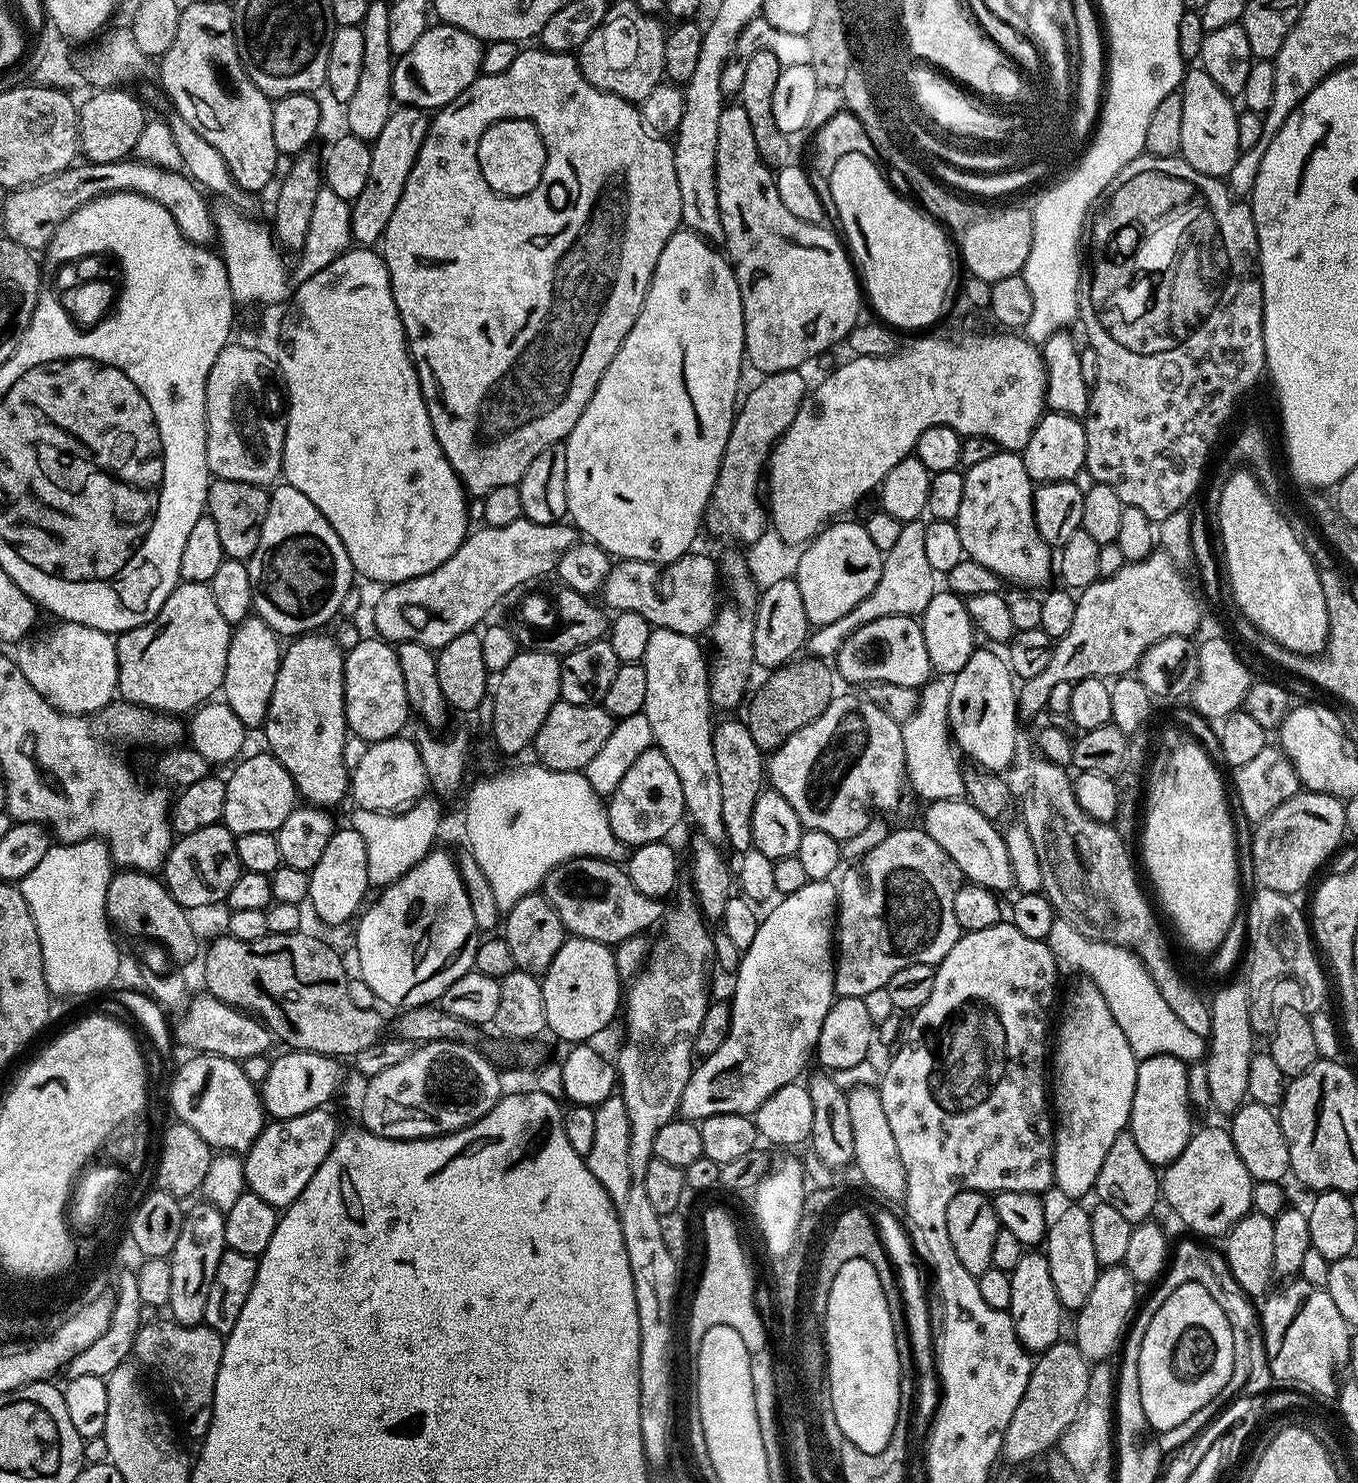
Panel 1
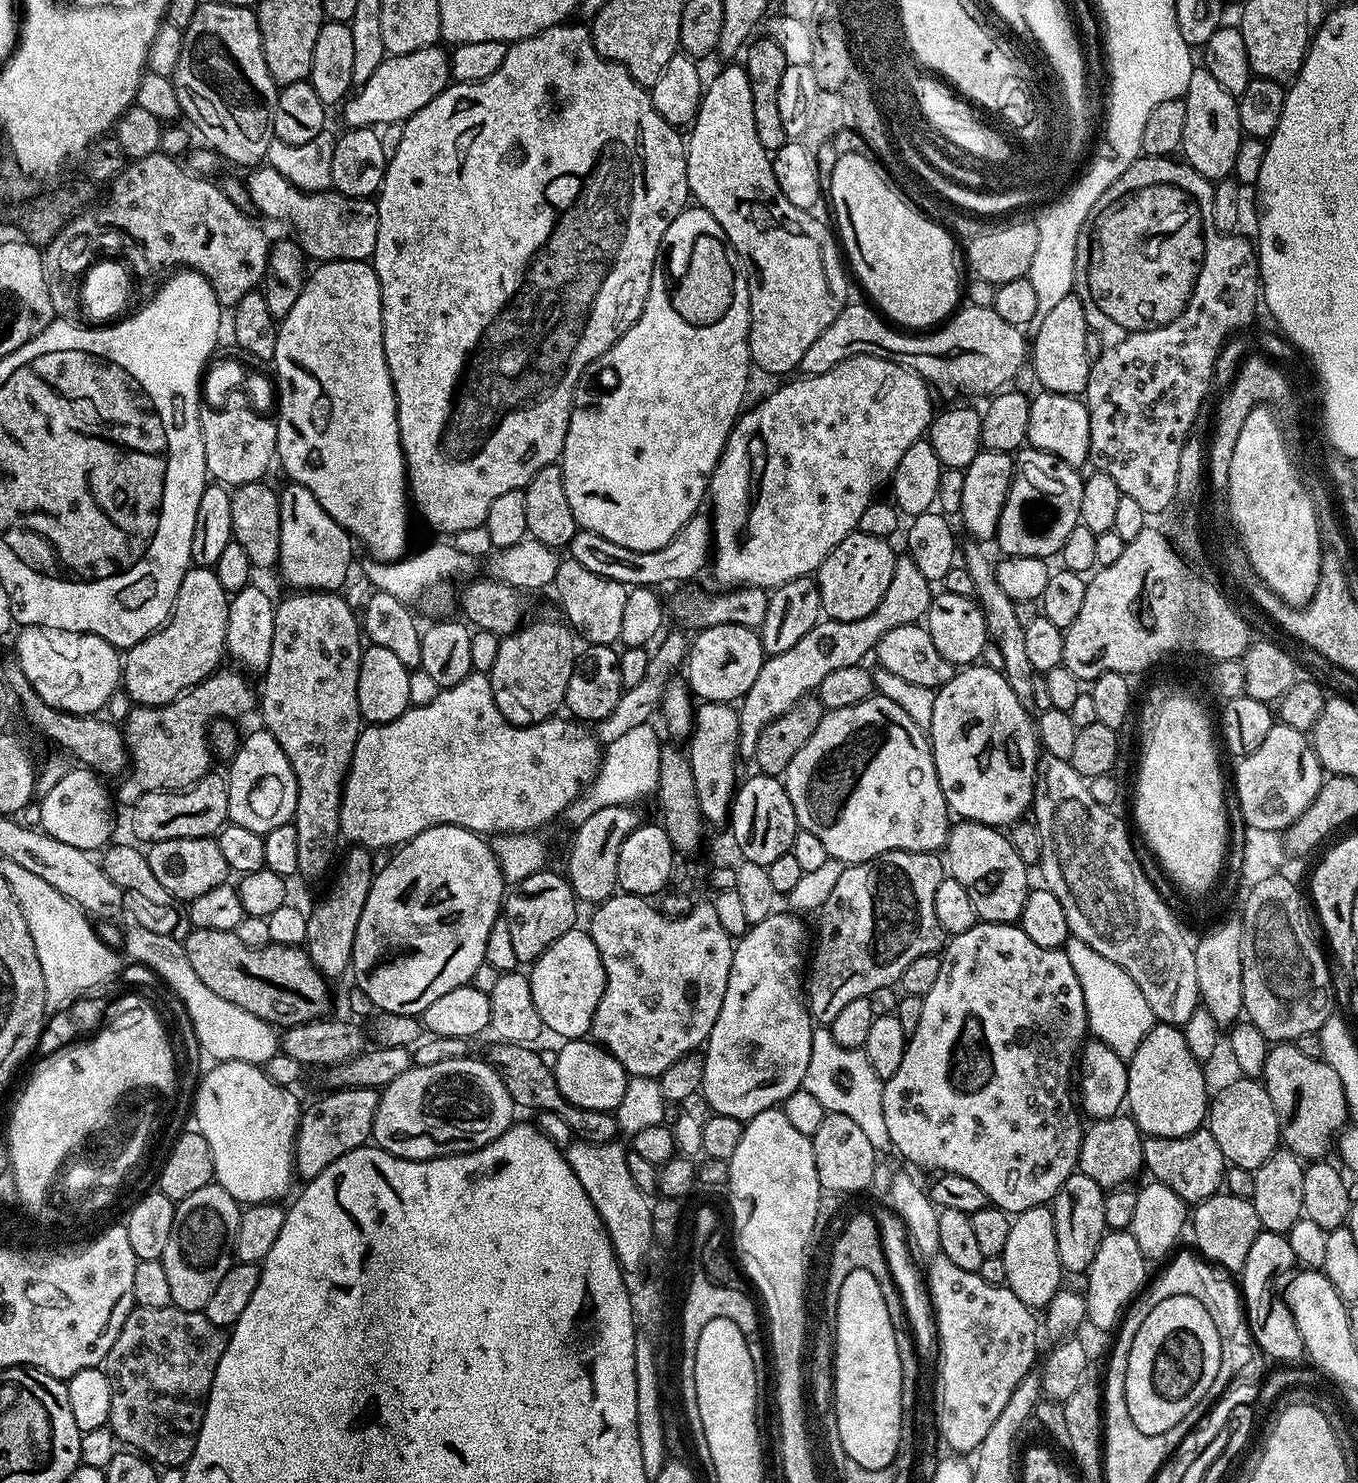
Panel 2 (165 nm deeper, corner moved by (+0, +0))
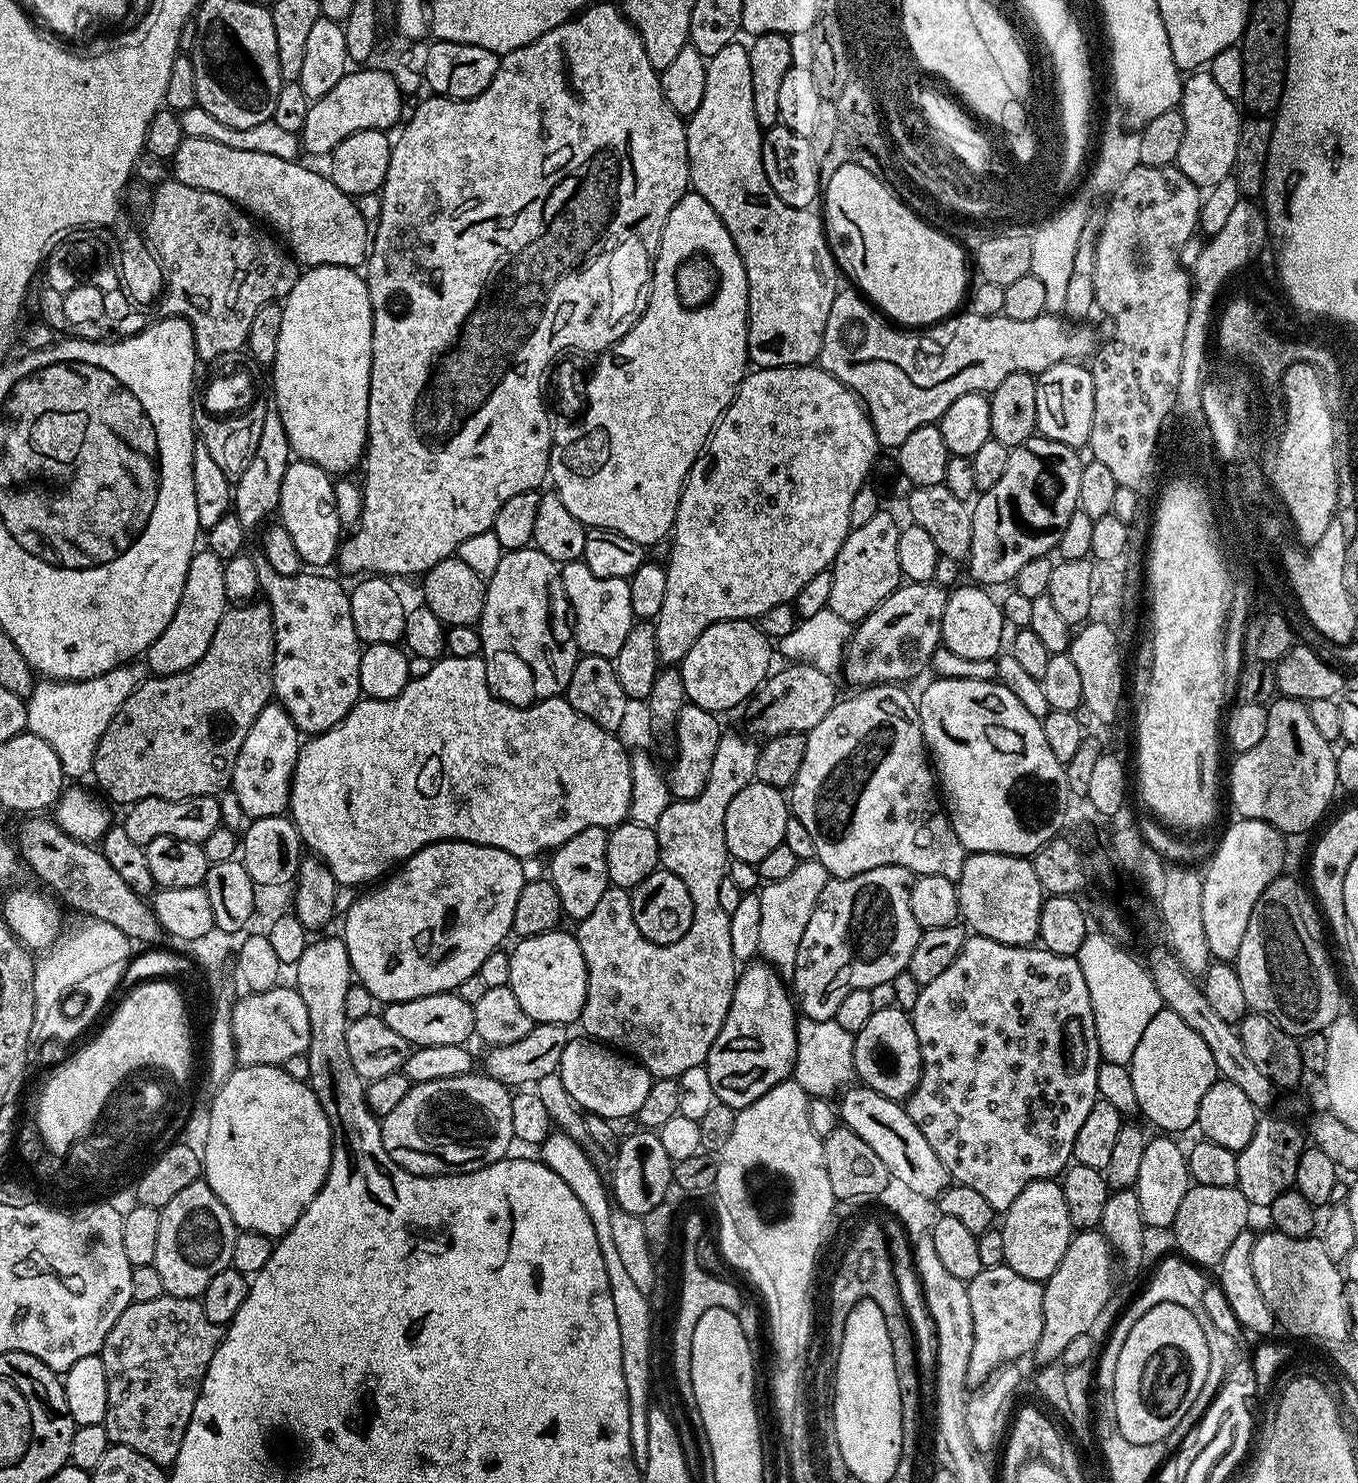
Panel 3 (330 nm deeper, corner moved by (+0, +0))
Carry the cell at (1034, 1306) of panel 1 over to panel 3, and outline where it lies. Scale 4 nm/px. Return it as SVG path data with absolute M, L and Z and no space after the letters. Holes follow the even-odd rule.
M1055 1179L1030 1182L1018 1194L1018 1198L1014 1198L1014 1202L1010 1202L1010 1206L1003 1215L1004 1225L999 1231L1002 1234L1004 1263L1014 1270L1018 1270L1018 1274L1022 1274L1022 1278L1030 1278L1041 1282L1048 1280L1050 1274L1054 1274L1054 1270L1058 1270L1058 1262L1065 1250L1068 1249L1068 1243L1071 1242L1074 1235L1070 1214L1066 1210L1066 1198L1064 1197L1063 1187Z

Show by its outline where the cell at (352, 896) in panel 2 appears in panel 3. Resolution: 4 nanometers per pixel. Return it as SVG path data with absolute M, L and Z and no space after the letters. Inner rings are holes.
M328 935L313 939L306 946L306 950L302 950L302 958L298 958L294 965L294 987L298 994L302 994L302 1002L306 1002L306 1015L310 1018L310 1042L306 1053L310 1064L348 1064L350 1053L346 1047L346 1030L350 1022L346 1018L346 990L349 984L353 983L354 973L343 939L339 935Z

